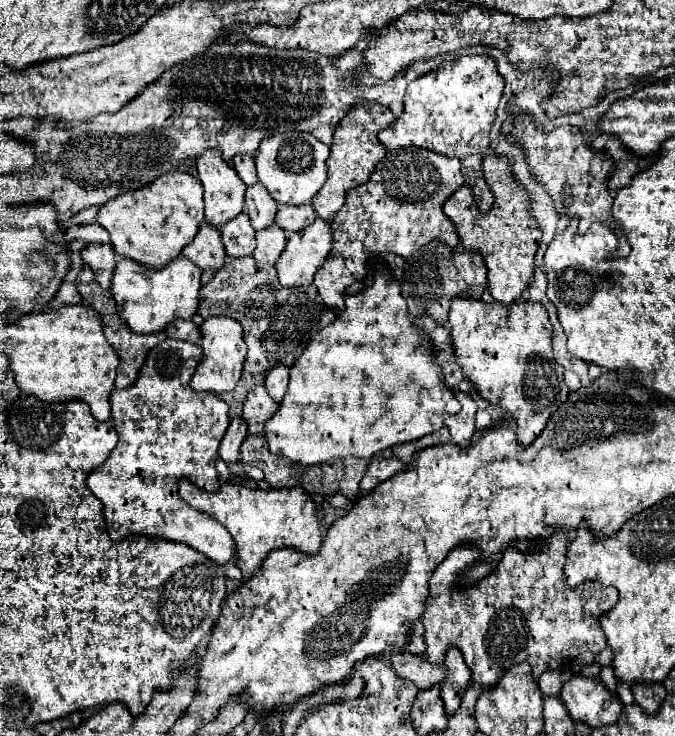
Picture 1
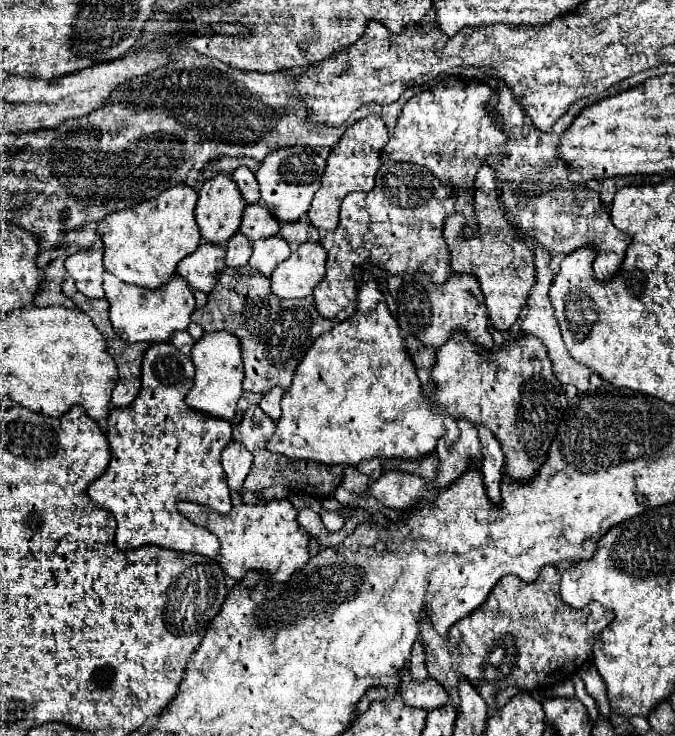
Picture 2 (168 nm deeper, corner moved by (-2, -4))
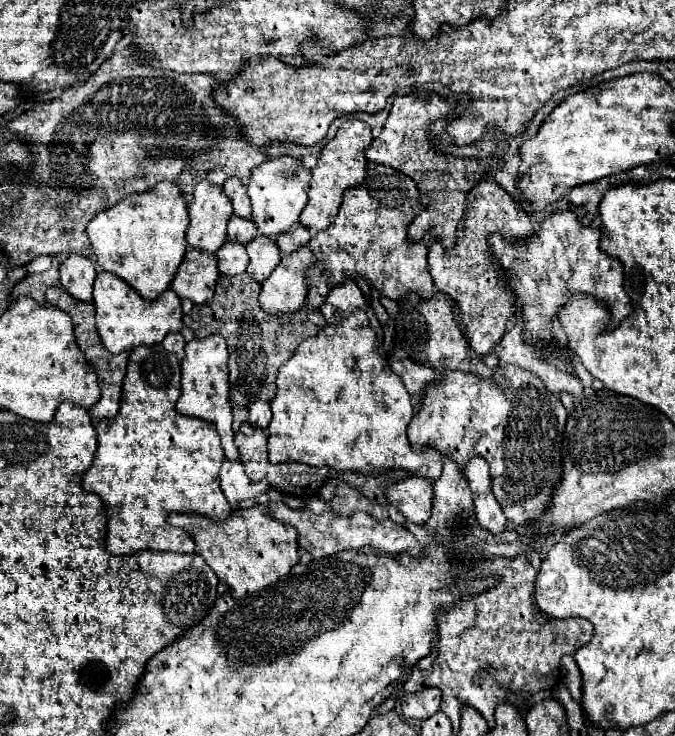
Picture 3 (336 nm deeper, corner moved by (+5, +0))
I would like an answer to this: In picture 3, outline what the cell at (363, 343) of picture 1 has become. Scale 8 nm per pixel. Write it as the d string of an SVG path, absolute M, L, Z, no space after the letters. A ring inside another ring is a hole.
M353 279L329 291L323 315L329 321L327 327L303 341L277 373L273 419L267 427L269 461L299 461L363 473L399 467L437 479L443 469L441 453L433 447L415 451L407 439L407 425L413 417L411 401L417 403L423 385L435 381L439 373L409 359L399 345L389 356L383 353L381 323Z

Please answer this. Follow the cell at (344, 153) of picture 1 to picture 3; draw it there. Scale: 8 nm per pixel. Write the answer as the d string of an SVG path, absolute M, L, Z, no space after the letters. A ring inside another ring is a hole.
M359 119L345 121L339 127L337 135L331 141L327 141L327 145L323 147L323 151L319 155L319 163L313 169L309 201L307 201L305 209L301 211L301 219L299 219L307 229L311 229L313 233L327 229L333 223L335 215L337 215L343 191L363 183L365 167L367 167L365 151L369 149L371 141L373 141L371 127L367 123L363 123L363 121L359 121Z

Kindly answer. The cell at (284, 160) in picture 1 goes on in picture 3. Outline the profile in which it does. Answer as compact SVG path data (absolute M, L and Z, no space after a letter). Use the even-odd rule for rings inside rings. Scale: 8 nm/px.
M289 155L263 161L253 169L247 193L251 197L251 207L253 207L251 217L257 223L261 235L275 239L279 233L285 233L293 223L299 221L299 215L307 203L309 181L311 181L311 169L303 167L297 159Z

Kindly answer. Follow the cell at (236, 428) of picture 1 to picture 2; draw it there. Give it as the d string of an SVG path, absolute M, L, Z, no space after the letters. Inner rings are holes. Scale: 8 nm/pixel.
M232 441L224 451L222 451L222 467L226 471L228 487L230 491L244 491L244 479L250 471L252 465L252 453L244 449L238 441Z

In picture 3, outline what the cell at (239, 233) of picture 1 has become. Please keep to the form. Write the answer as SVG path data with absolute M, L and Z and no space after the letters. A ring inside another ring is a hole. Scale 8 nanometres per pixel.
M227 241L217 253L221 275L239 275L247 269L247 251L245 245L237 245L237 241Z

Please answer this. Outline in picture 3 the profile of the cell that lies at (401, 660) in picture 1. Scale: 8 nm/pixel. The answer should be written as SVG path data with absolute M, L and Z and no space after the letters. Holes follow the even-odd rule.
M423 687L419 693L405 693L401 697L401 713L405 719L429 719L439 711L441 691L437 687Z

